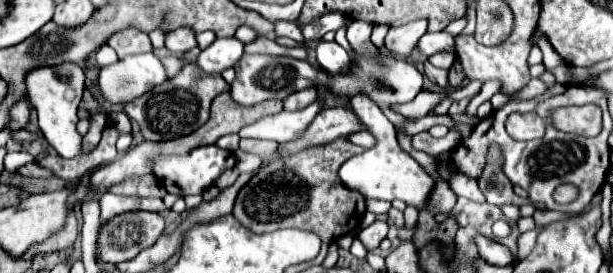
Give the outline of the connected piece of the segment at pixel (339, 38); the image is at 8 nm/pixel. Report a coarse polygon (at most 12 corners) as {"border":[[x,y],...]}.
{"border":[[352,18],[335,34],[335,41],[347,50],[351,58],[355,52],[346,38],[346,28]]}

